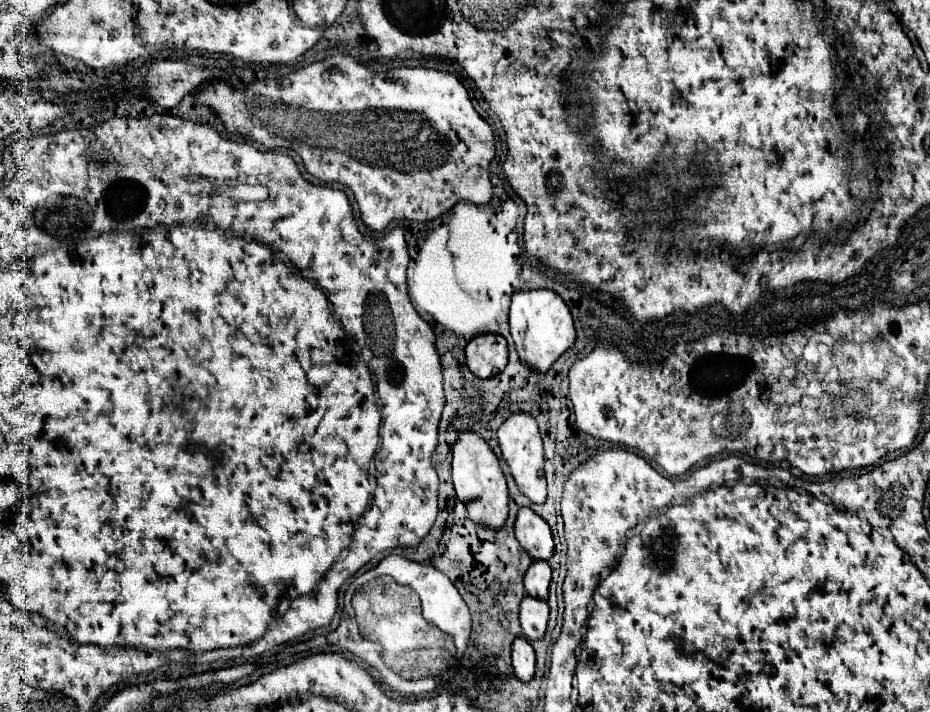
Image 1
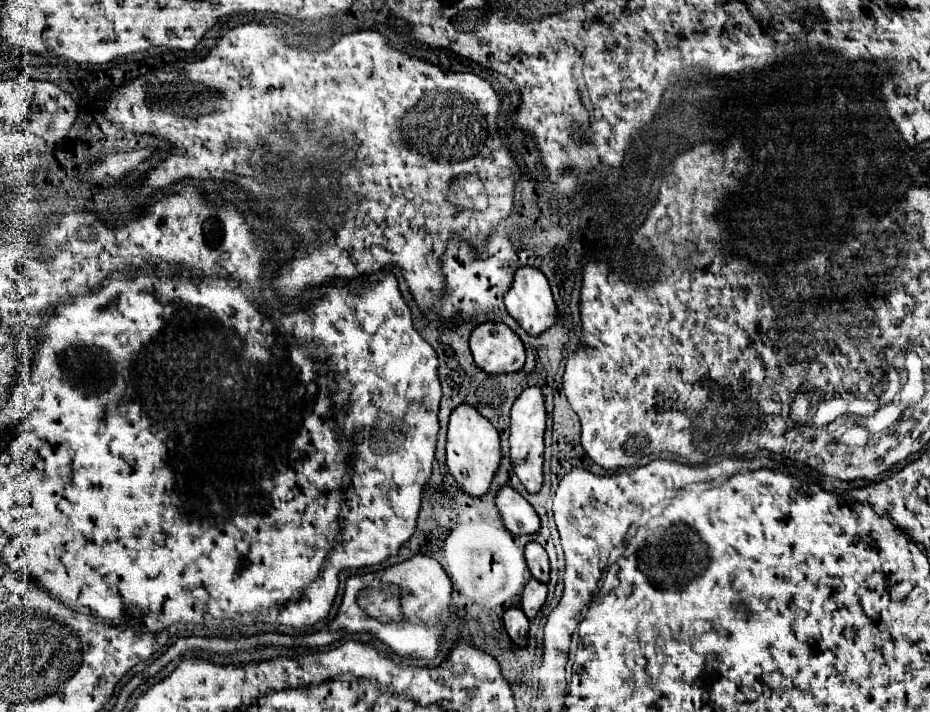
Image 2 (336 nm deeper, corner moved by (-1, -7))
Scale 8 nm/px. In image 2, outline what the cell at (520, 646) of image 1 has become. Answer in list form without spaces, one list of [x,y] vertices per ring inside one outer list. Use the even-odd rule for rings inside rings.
[[[519,605],[515,607],[509,607],[505,613],[503,613],[503,625],[509,633],[509,637],[513,639],[515,645],[523,647],[527,643],[527,631],[529,631],[529,619],[525,617],[525,613],[521,611]]]

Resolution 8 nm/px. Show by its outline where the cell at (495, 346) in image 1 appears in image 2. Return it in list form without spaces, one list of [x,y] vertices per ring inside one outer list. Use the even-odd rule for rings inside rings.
[[[481,323],[471,333],[471,353],[485,373],[515,373],[525,363],[525,347],[505,323]]]

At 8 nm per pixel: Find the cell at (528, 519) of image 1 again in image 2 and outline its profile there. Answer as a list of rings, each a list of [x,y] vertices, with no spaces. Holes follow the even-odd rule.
[[[509,485],[499,487],[497,491],[497,509],[501,515],[503,525],[513,533],[513,535],[523,535],[523,533],[537,533],[541,523],[533,507]]]

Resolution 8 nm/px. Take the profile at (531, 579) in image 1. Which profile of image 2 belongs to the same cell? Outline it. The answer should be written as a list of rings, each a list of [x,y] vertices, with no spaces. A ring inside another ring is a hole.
[[[527,543],[525,561],[529,565],[531,575],[537,581],[543,581],[543,583],[549,581],[549,557],[547,557],[547,551],[539,543]]]

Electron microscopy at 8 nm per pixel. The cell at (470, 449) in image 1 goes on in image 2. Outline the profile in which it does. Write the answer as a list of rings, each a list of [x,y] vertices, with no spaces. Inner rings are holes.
[[[461,403],[449,419],[449,433],[447,433],[447,467],[459,487],[473,495],[481,497],[487,493],[495,471],[499,469],[501,461],[501,447],[499,447],[499,433],[497,429],[469,403]]]

